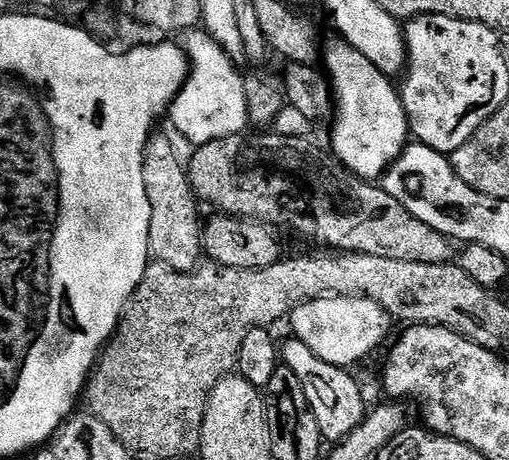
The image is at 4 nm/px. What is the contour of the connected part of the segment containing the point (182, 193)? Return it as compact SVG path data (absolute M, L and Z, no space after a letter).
M165 136L149 137L143 154L143 186L147 190L147 202L151 202L151 230L149 250L152 259L159 264L171 266L176 272L192 272L203 260L203 219L197 213L199 201L193 194L189 173L183 160L177 157L177 148Z

